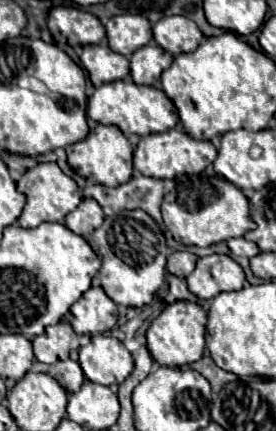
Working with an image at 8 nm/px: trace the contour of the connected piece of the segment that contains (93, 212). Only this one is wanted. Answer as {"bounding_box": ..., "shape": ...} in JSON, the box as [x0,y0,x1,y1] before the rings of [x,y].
{"bounding_box":[65,199,103,237],"shape":[[[83,199],[79,203],[79,207],[75,211],[71,211],[65,217],[65,225],[81,235],[81,237],[89,237],[93,233],[93,229],[97,229],[103,223],[103,209],[95,199]]]}

